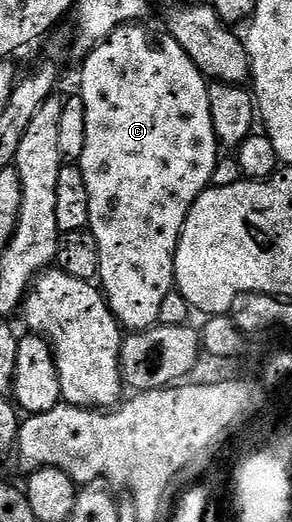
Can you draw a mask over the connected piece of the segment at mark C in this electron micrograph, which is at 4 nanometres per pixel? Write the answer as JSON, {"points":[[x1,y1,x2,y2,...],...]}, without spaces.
{"points":[[144,25,120,27,104,42,96,44,83,60,85,63,80,71,80,88,78,88,80,100,83,101,86,109,86,149,82,149,82,157,78,165,86,177,86,190,90,192,88,225,94,233,94,241,98,241,98,257,100,258,98,283,107,298,112,316,123,320,124,315,136,315,133,319,123,320,123,330,128,333,150,330,158,323,156,315,162,310,162,300,166,297,166,293,170,293,176,286,176,250,180,234,186,225,186,217,194,201,198,201,200,194,208,190,214,173,214,165,222,151,220,144,216,141,214,121,210,117,209,80,205,79,204,74,196,68,194,61,186,57,178,41,170,37,155,39,146,28,140,26]]}

